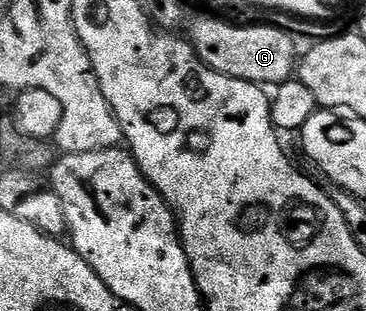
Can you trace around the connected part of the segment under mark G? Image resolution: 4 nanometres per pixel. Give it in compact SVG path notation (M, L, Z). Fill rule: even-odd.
M198 18L190 26L188 41L201 62L245 82L277 84L286 81L296 70L294 42L274 26L233 26L218 18Z

